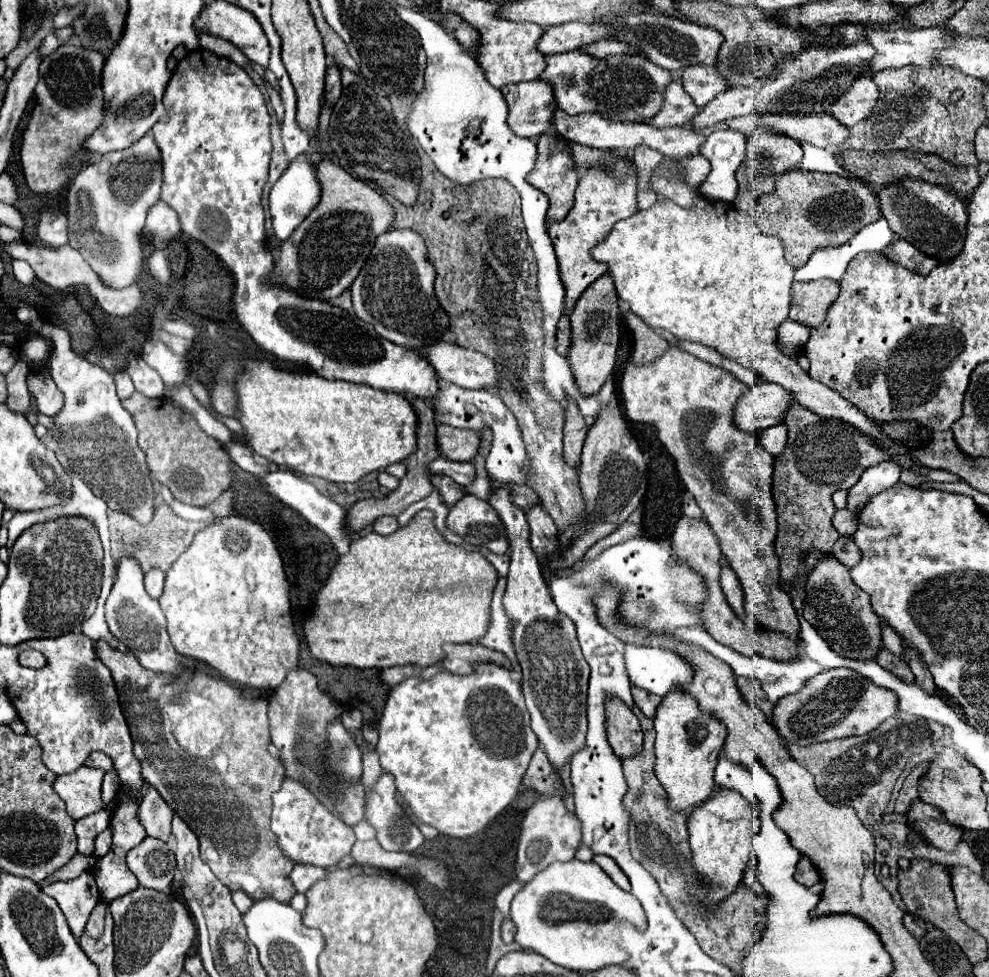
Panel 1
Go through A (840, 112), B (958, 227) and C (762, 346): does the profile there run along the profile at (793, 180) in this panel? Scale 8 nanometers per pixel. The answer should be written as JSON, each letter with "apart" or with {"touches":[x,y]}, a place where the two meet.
{"A":"apart","B":{"touches":[878,203]},"C":{"touches":[777,238]}}

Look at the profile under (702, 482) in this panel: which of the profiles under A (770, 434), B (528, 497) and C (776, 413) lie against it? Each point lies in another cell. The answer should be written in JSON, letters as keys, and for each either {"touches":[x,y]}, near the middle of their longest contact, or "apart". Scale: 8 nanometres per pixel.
{"A":{"touches":[763,447]},"B":"apart","C":{"touches":[733,416]}}

